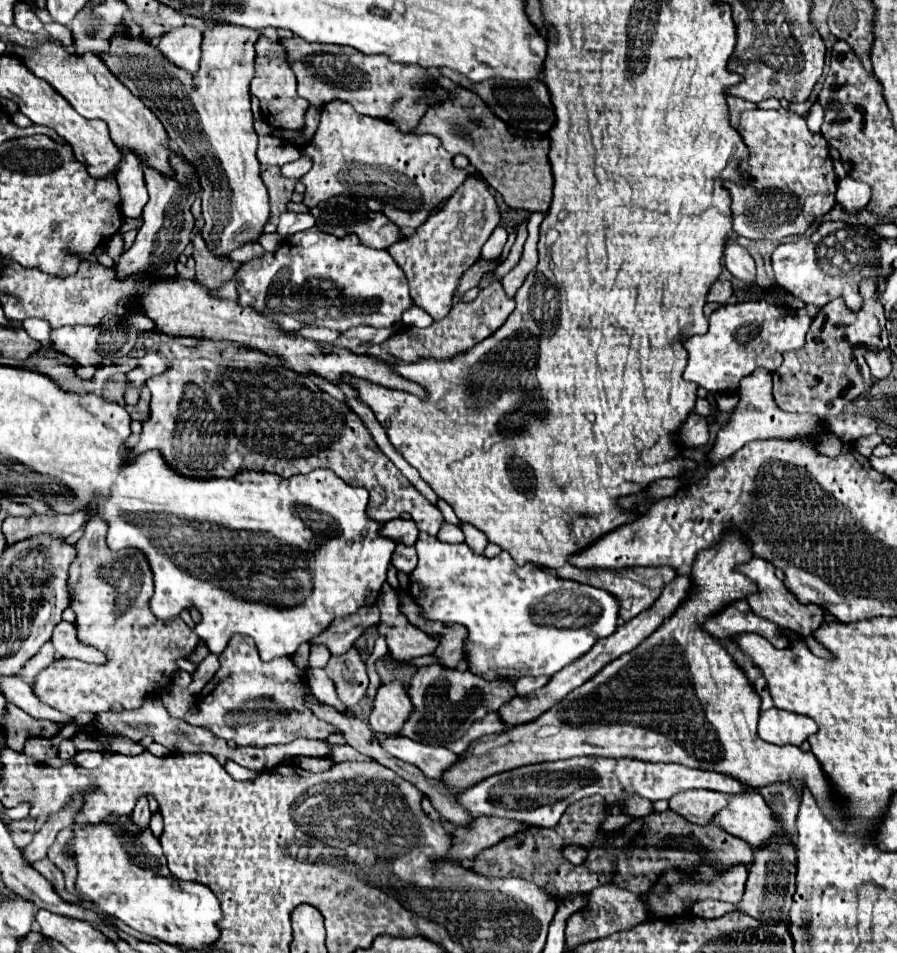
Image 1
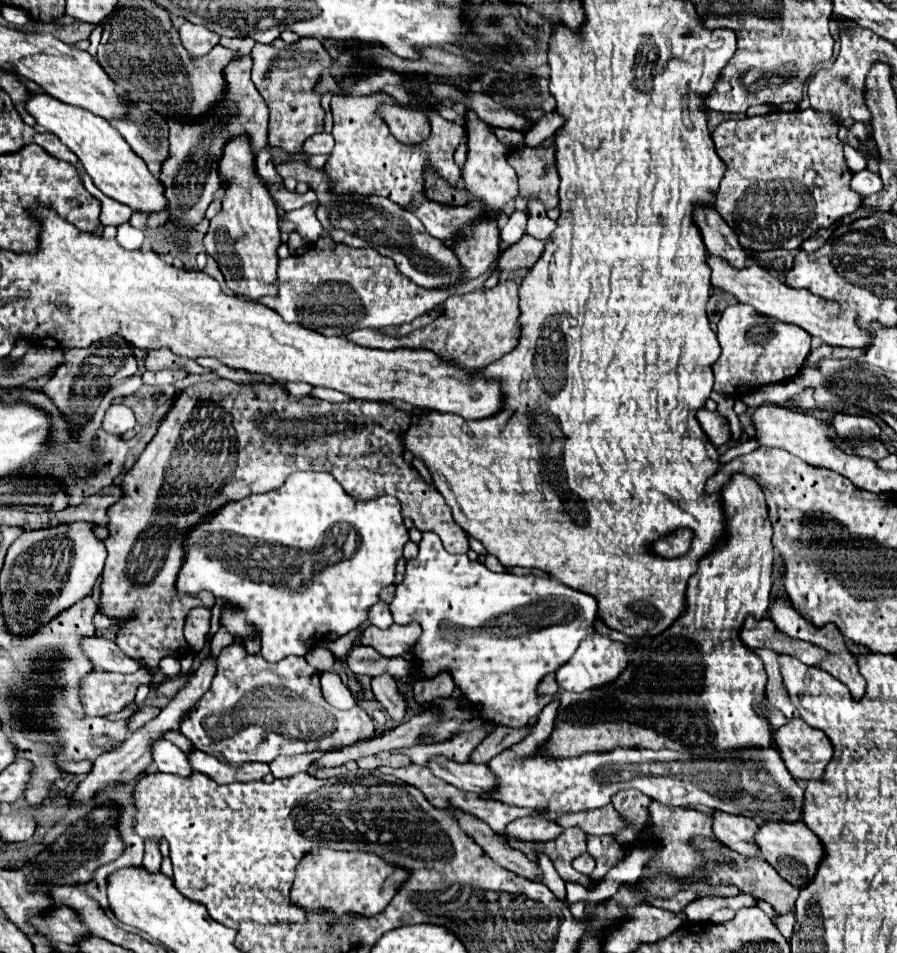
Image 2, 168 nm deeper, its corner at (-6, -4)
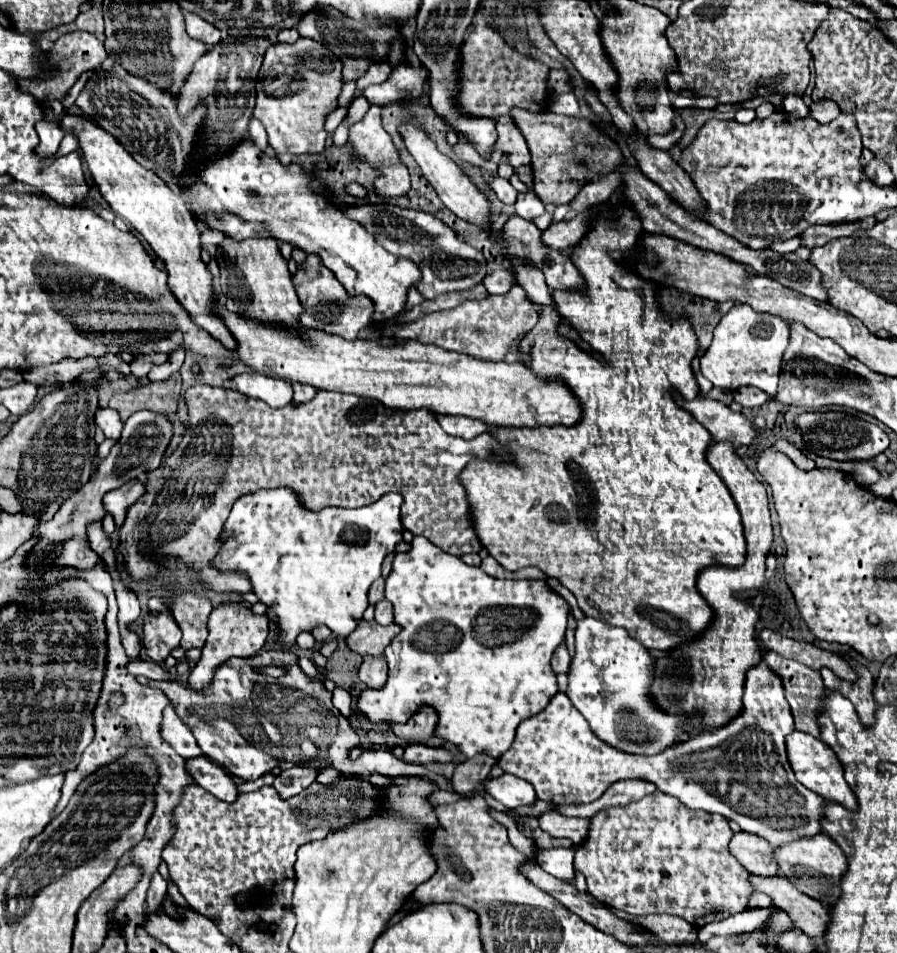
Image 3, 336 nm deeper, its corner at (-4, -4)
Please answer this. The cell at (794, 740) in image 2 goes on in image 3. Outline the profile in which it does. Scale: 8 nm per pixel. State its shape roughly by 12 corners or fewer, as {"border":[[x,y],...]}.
{"border":[[804,731],[786,737],[796,779],[856,809],[836,753]]}

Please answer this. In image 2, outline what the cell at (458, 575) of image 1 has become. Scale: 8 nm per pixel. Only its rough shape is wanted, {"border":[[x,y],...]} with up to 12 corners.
{"border":[[436,533],[388,605],[410,677],[482,721],[534,723],[596,599],[494,573]]}

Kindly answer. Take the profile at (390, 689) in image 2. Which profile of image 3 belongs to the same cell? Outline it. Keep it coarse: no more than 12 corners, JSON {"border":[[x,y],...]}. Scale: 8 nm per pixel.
{"border":[[384,657],[364,659],[360,679],[370,689],[386,685],[388,667]]}

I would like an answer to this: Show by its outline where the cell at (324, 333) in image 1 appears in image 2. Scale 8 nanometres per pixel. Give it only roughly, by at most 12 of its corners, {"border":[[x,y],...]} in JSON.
{"border":[[516,283],[446,299],[442,317],[404,337],[358,329],[372,349],[430,349],[468,369],[520,337]]}

